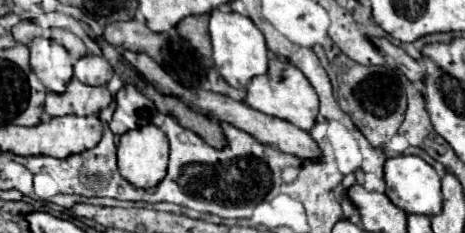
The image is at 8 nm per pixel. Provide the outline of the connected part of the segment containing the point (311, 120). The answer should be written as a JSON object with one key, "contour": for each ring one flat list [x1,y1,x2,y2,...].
{"contour":[[270,58,268,72,264,76,252,78,252,82,248,84,246,104,264,114,288,120,306,132,312,130,319,113,319,99,312,84,308,82,308,78,296,66,292,66,288,60,280,60,280,58]]}

